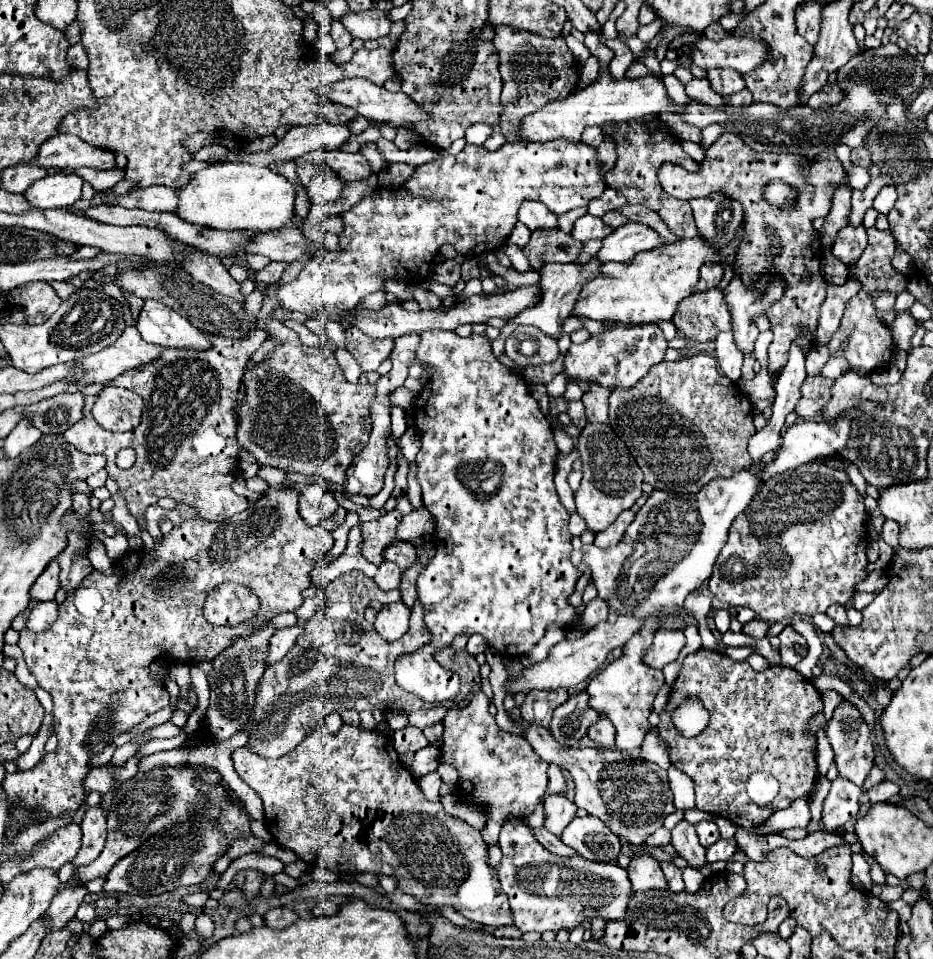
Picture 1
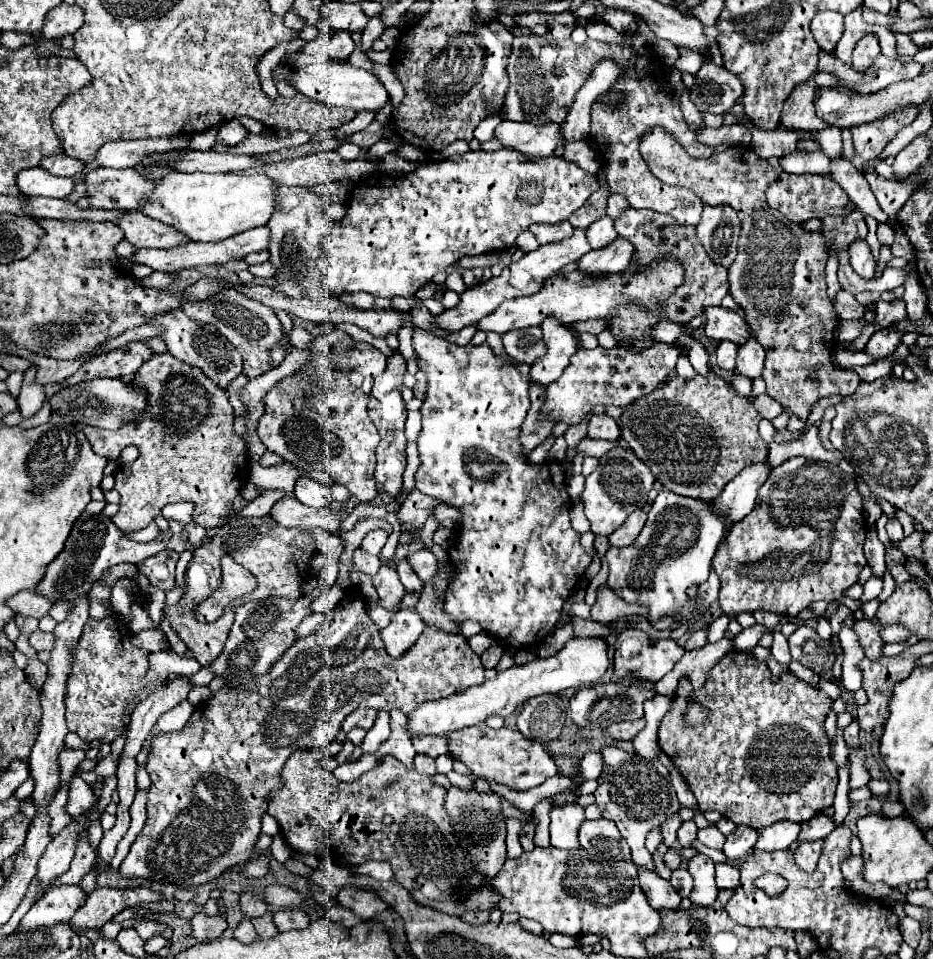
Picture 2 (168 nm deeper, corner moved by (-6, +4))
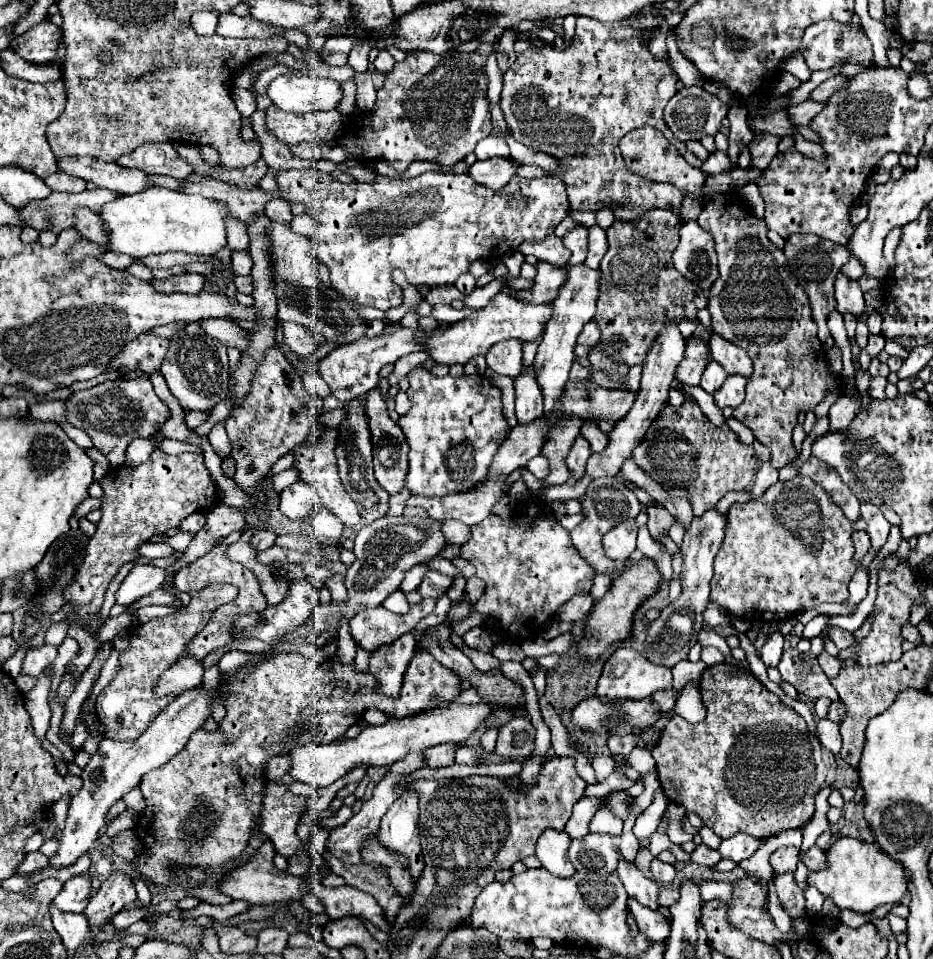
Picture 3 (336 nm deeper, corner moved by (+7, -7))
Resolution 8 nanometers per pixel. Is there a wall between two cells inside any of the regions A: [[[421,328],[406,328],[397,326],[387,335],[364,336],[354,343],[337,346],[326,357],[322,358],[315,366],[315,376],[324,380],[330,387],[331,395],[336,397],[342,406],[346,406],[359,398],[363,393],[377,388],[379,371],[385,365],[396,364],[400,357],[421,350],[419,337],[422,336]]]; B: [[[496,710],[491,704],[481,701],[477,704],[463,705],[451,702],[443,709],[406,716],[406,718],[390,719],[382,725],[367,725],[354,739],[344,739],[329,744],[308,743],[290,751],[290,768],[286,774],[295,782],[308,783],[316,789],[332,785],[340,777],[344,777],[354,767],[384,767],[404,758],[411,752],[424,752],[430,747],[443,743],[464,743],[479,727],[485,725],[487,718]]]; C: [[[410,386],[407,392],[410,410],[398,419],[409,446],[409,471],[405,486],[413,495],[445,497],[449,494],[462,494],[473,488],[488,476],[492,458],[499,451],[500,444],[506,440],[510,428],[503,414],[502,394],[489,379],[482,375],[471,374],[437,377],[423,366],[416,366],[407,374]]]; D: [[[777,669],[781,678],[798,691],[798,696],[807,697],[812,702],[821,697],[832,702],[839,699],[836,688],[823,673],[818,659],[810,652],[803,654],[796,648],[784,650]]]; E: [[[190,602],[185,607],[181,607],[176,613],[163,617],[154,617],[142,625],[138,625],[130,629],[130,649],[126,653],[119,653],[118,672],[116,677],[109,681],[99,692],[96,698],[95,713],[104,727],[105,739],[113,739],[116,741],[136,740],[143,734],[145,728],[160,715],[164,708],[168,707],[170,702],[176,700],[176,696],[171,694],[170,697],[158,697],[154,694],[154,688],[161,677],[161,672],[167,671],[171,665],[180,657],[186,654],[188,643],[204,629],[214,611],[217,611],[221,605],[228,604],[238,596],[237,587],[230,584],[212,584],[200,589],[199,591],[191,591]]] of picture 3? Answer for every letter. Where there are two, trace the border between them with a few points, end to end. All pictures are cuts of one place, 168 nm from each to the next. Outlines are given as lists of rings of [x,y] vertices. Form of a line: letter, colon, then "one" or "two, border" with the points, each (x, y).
A: one
B: one
C: one
D: one
E: one

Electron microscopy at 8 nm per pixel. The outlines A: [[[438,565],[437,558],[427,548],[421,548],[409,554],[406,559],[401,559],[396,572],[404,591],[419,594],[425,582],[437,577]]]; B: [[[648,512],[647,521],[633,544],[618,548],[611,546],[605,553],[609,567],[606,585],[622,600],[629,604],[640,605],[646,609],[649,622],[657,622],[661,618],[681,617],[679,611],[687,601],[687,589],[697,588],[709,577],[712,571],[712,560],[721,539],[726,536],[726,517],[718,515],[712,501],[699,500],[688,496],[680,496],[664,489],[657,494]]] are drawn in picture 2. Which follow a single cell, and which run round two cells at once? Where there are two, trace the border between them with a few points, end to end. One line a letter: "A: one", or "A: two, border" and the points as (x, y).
A: two, border (406, 559), (410, 568), (424, 582)
B: one

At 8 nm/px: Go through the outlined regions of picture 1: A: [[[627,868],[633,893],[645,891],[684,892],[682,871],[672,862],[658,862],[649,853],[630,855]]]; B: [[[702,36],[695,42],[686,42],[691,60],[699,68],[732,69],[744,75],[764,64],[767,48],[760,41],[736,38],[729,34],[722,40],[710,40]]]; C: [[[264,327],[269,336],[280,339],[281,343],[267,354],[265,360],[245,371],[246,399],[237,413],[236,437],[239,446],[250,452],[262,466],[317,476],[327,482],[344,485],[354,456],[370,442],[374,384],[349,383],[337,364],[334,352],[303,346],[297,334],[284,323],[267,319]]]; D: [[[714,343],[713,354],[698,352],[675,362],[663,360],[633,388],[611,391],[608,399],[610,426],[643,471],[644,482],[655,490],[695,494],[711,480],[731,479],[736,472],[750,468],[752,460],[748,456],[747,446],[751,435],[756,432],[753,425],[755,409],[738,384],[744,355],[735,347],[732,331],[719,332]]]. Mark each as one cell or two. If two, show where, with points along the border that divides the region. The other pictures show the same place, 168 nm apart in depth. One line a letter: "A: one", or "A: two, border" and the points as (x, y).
A: two, border (660, 863), (658, 866), (664, 875), (668, 889)
B: one
C: one
D: two, border (713, 354), (717, 368), (729, 379), (737, 383)

